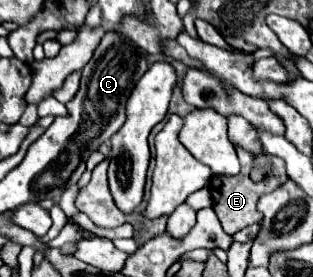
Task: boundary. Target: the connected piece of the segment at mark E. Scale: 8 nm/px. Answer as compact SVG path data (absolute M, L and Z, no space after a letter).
M237 148L237 154L239 154L239 160L241 160L241 172L237 176L213 176L211 184L209 184L209 190L211 190L211 196L213 196L213 210L219 216L219 222L221 222L221 226L223 226L223 230L227 234L235 234L235 232L243 230L245 226L261 222L263 216L257 212L259 196L267 194L267 192L273 192L275 188L279 188L281 182L285 182L289 178L283 160L279 160L275 156L273 158L273 172L267 178L263 178L261 182L253 182L249 178L249 172L251 172L251 154L243 152L241 148Z

